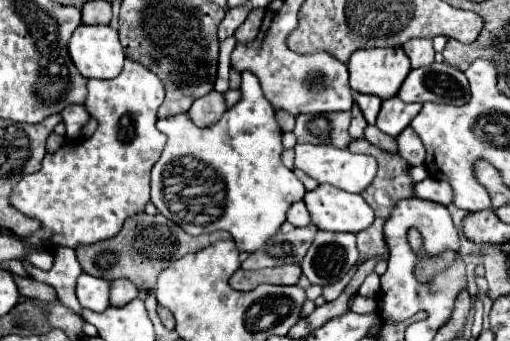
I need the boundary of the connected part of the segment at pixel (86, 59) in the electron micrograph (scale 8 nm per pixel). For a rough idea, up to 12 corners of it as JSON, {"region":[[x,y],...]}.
{"region":[[81,24],[69,56],[85,78],[109,80],[123,70],[111,26]]}

